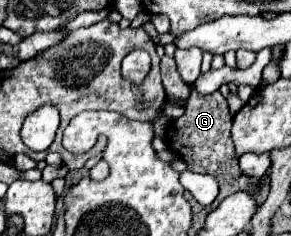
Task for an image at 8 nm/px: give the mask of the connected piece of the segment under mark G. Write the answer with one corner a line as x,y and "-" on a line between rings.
190,86
190,98
184,104
178,104
184,108
184,114
168,126
166,132
166,142
172,152
176,152
186,164
188,170
198,172
198,174
212,174
220,182
220,194
216,198
216,206
230,194
238,190
258,190
260,180
244,176
244,172
238,166
238,156
230,138
230,128
232,128
232,116
226,106
226,98
220,92
202,96
196,92
194,86

